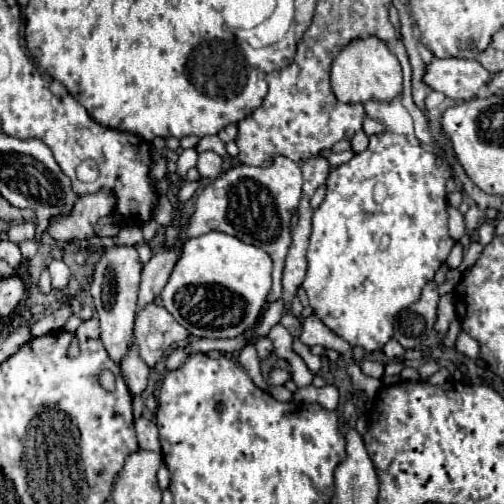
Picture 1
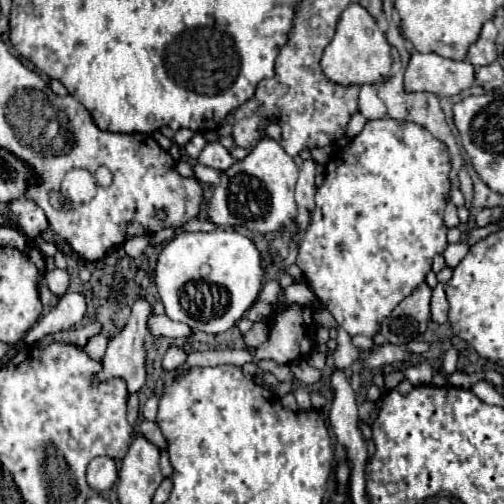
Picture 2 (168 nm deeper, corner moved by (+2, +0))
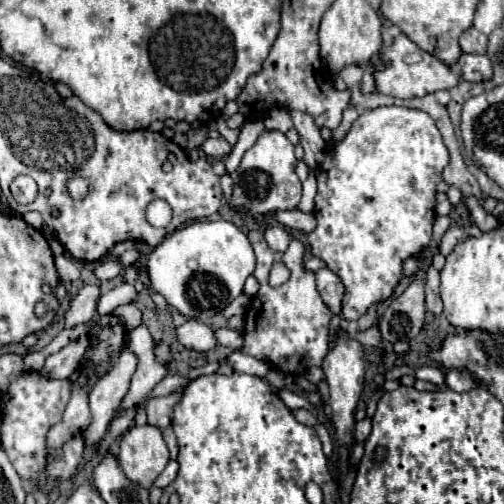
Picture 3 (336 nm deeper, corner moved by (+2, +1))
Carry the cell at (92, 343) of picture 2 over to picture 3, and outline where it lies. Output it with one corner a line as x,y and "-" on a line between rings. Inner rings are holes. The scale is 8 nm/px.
90,337
72,341
64,349
60,349
56,355
50,355
46,359
42,373
56,379
68,379
74,371
78,371
78,367
86,359
86,349
90,349

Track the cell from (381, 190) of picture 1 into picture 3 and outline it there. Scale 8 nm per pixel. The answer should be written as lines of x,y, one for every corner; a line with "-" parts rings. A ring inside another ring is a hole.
378,107
362,113
348,135
328,149
324,163
318,167
316,229
306,233
304,243
314,257
322,259
326,267
340,277
344,285
342,319
356,321
366,315
374,303
386,299
404,275
404,261
418,257
430,245
436,219
436,185
442,181
442,169
448,161
450,153
432,117
424,111
406,107

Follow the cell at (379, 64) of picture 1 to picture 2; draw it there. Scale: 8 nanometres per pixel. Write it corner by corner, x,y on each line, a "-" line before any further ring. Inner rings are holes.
350,4
338,18
336,34
330,44
324,48
324,56
320,60
322,72
336,84
374,84
388,78
388,70
392,66
390,44
376,26
376,20
370,16
366,8
360,4

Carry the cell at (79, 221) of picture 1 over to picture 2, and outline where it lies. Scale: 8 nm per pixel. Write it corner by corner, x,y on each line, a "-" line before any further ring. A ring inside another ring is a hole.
18,198
10,202
10,210
18,216
18,226
28,238
36,238
40,232
48,230
48,222
44,210
26,198

